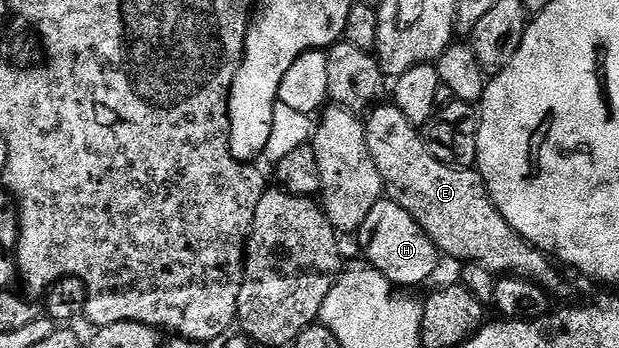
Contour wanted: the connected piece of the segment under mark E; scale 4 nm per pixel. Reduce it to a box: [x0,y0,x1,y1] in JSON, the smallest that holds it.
[365,103,571,302]

